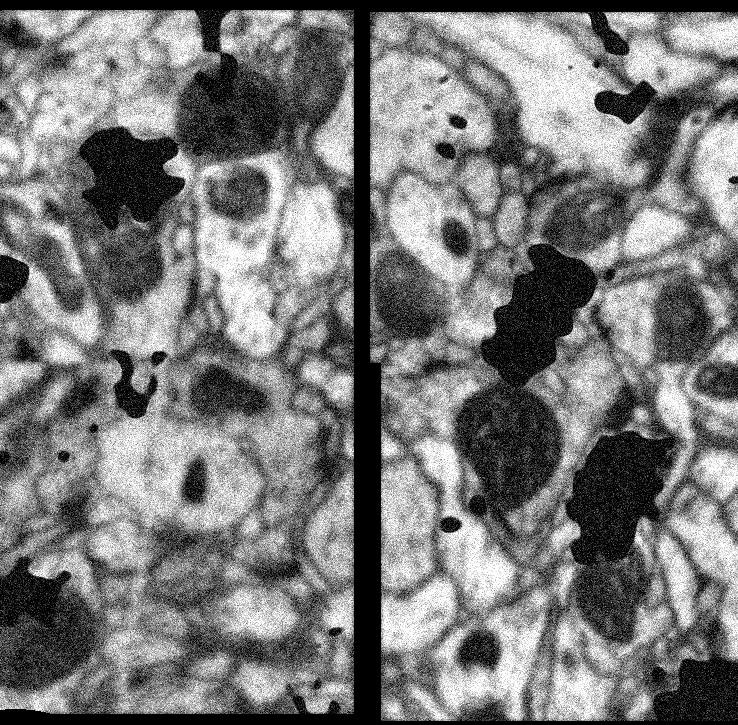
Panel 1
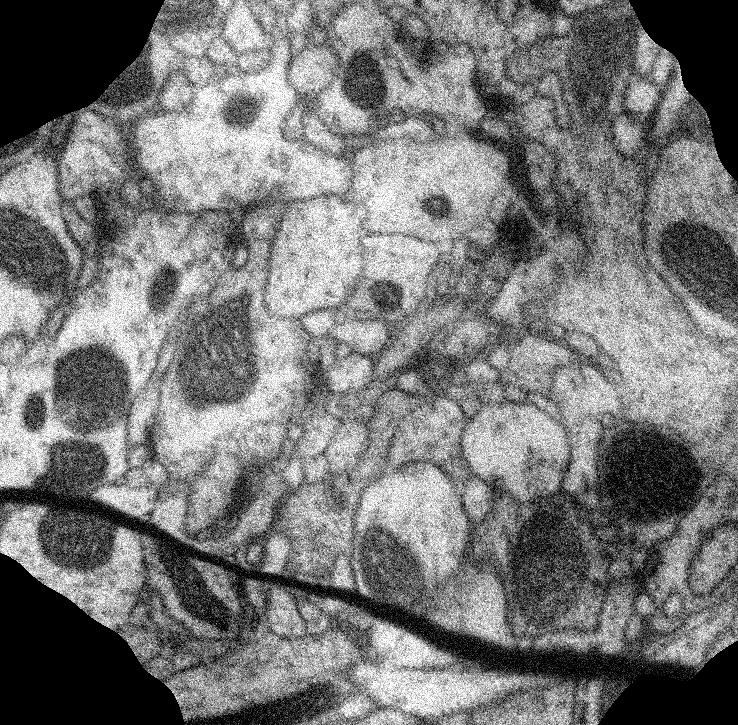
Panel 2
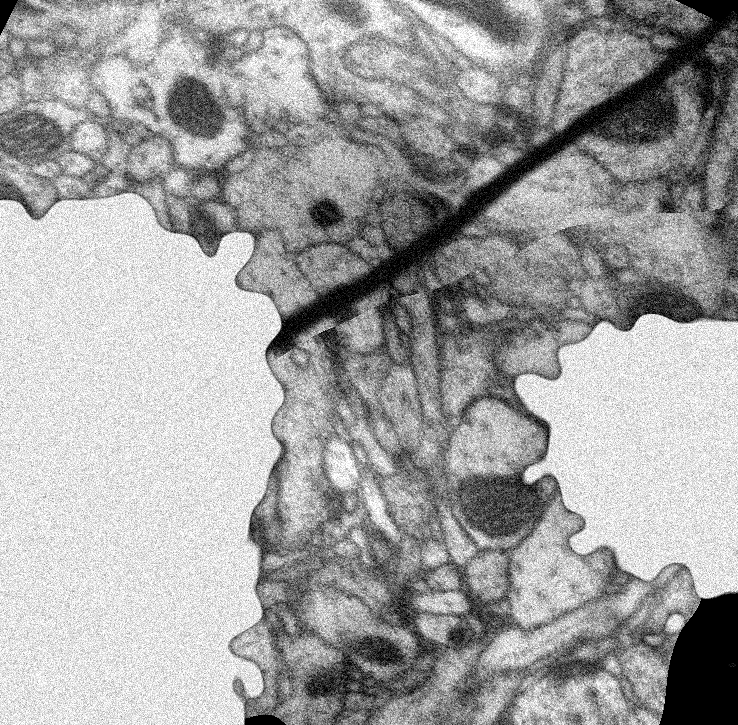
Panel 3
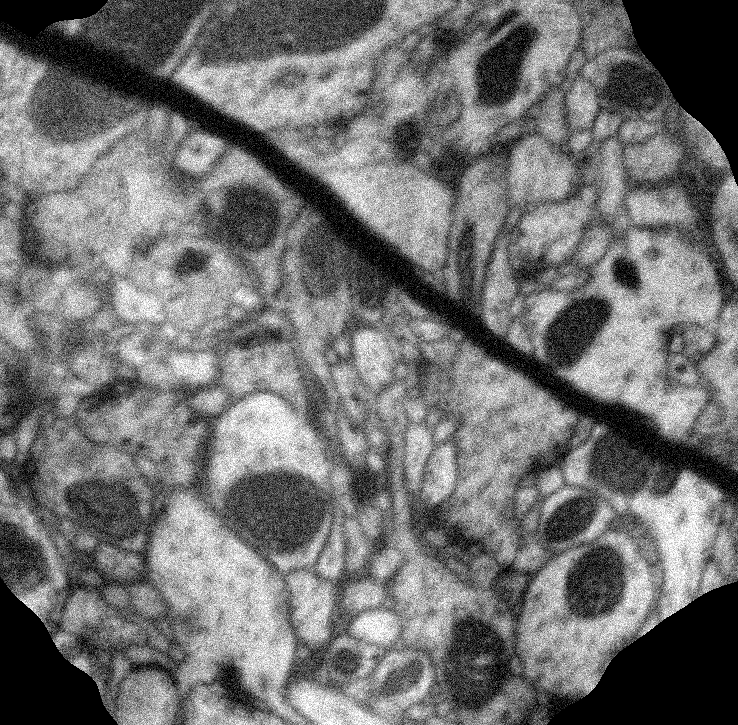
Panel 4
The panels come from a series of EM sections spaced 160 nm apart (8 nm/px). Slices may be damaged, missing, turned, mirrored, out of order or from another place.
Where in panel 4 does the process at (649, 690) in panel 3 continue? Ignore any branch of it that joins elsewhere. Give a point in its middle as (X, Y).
(151, 700)

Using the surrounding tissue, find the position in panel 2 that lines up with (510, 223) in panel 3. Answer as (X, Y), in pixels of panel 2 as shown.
(603, 343)

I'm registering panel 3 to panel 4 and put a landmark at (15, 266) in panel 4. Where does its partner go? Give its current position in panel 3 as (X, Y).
(726, 242)

